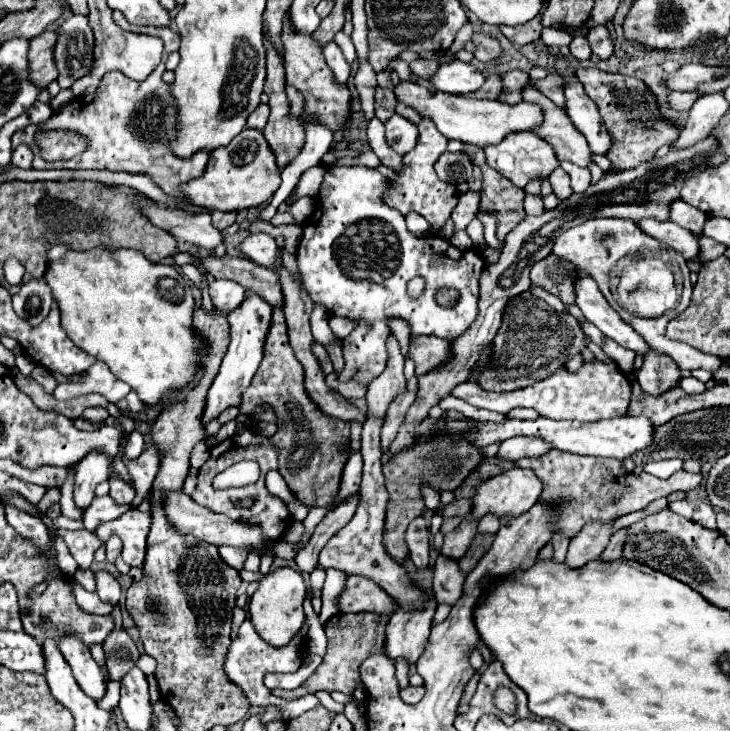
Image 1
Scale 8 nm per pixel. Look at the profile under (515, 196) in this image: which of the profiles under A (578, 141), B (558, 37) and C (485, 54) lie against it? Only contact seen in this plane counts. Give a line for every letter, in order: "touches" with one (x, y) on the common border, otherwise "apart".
A: apart
B: apart
C: apart

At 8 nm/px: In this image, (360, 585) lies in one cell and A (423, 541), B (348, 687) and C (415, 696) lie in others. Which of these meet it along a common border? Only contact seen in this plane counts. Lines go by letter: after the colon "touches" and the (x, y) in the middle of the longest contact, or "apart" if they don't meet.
A: apart
B: touches (366, 611)
C: apart

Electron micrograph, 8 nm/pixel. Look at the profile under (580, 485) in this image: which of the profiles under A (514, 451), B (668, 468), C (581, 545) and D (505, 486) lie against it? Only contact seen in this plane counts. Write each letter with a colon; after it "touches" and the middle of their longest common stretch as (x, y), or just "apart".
A: touches (534, 456)
B: touches (661, 477)
C: touches (591, 522)
D: touches (535, 475)

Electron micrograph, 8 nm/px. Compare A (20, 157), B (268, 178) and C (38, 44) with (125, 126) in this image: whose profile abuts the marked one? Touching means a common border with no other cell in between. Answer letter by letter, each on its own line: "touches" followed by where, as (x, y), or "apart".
A: touches (30, 148)
B: touches (193, 178)
C: apart

